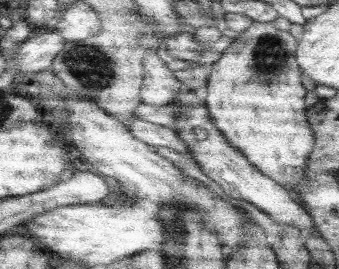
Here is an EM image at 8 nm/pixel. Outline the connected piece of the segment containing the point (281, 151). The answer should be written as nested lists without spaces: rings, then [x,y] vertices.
[[[252,22],[246,31],[239,33],[234,43],[242,45],[242,49],[228,47],[213,63],[206,84],[208,95],[203,104],[225,140],[240,150],[254,167],[273,180],[279,178],[296,187],[304,179],[305,163],[314,143],[314,132],[306,119],[302,71],[296,65],[296,39],[290,32],[278,30],[273,22]]]

